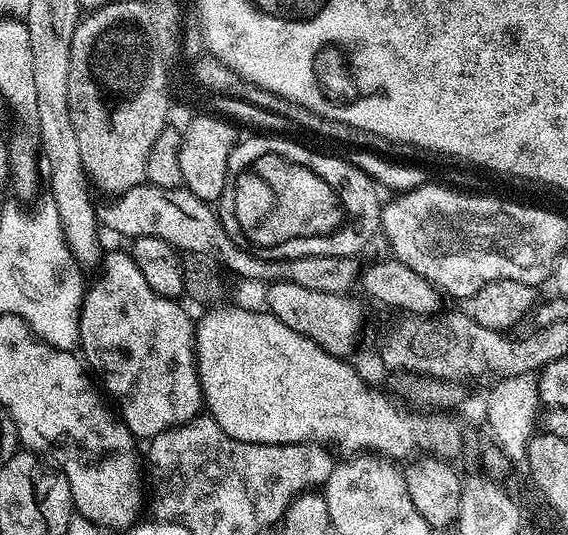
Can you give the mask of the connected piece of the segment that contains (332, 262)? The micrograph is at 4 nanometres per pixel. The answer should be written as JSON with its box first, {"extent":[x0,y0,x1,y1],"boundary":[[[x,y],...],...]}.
{"extent":[100,184,360,294],"boundary":[[[143,184],[128,192],[111,197],[106,207],[101,207],[100,222],[103,227],[123,234],[126,240],[140,236],[156,236],[169,246],[186,254],[197,254],[207,259],[219,258],[228,269],[250,282],[287,282],[300,284],[300,288],[312,288],[316,292],[344,294],[353,291],[360,278],[360,262],[357,257],[341,258],[340,256],[300,256],[288,260],[268,260],[257,258],[247,250],[241,250],[228,236],[211,203],[200,200],[185,188],[156,188]]]}

